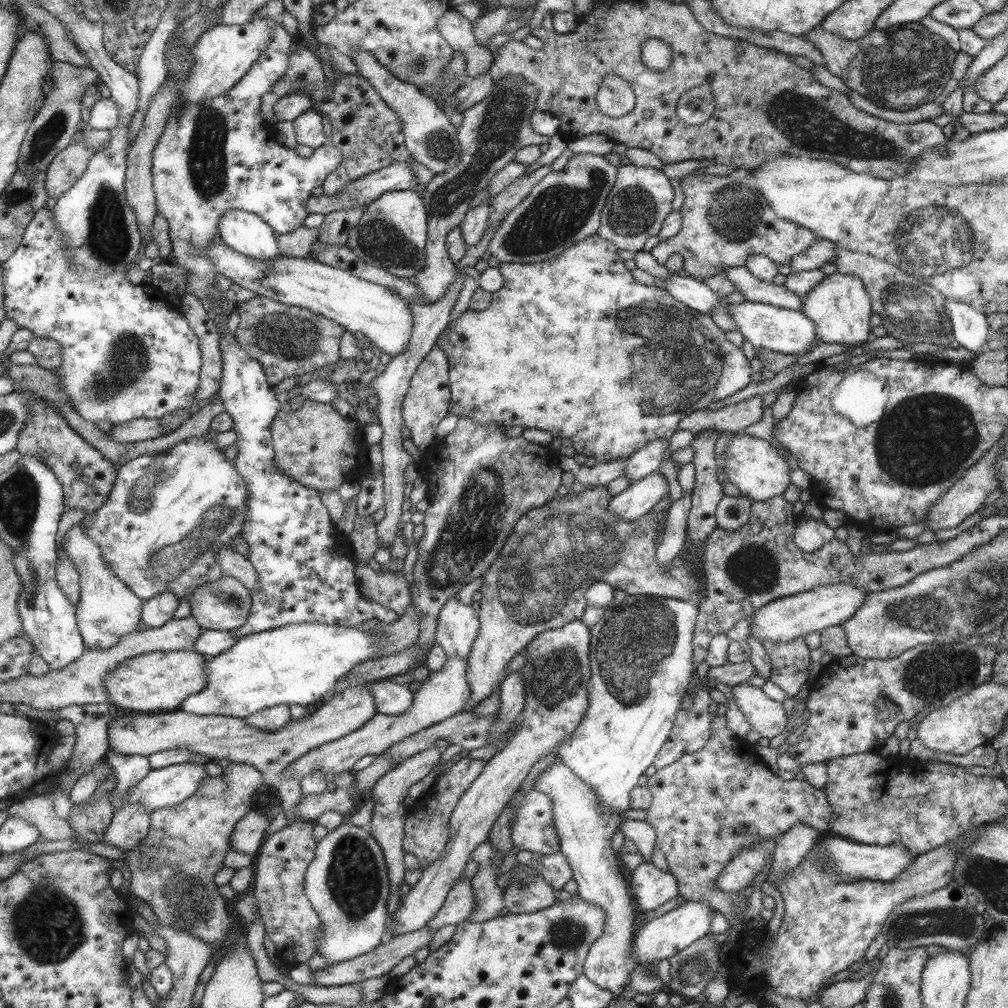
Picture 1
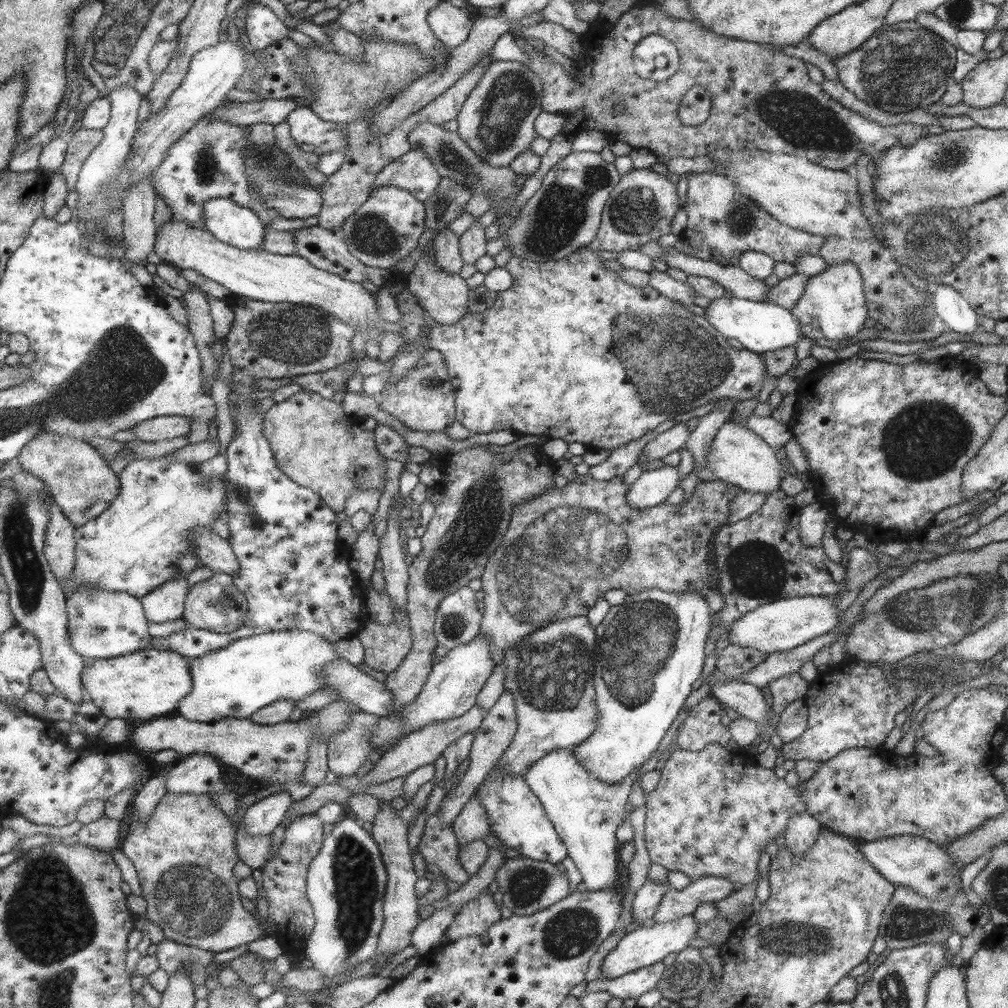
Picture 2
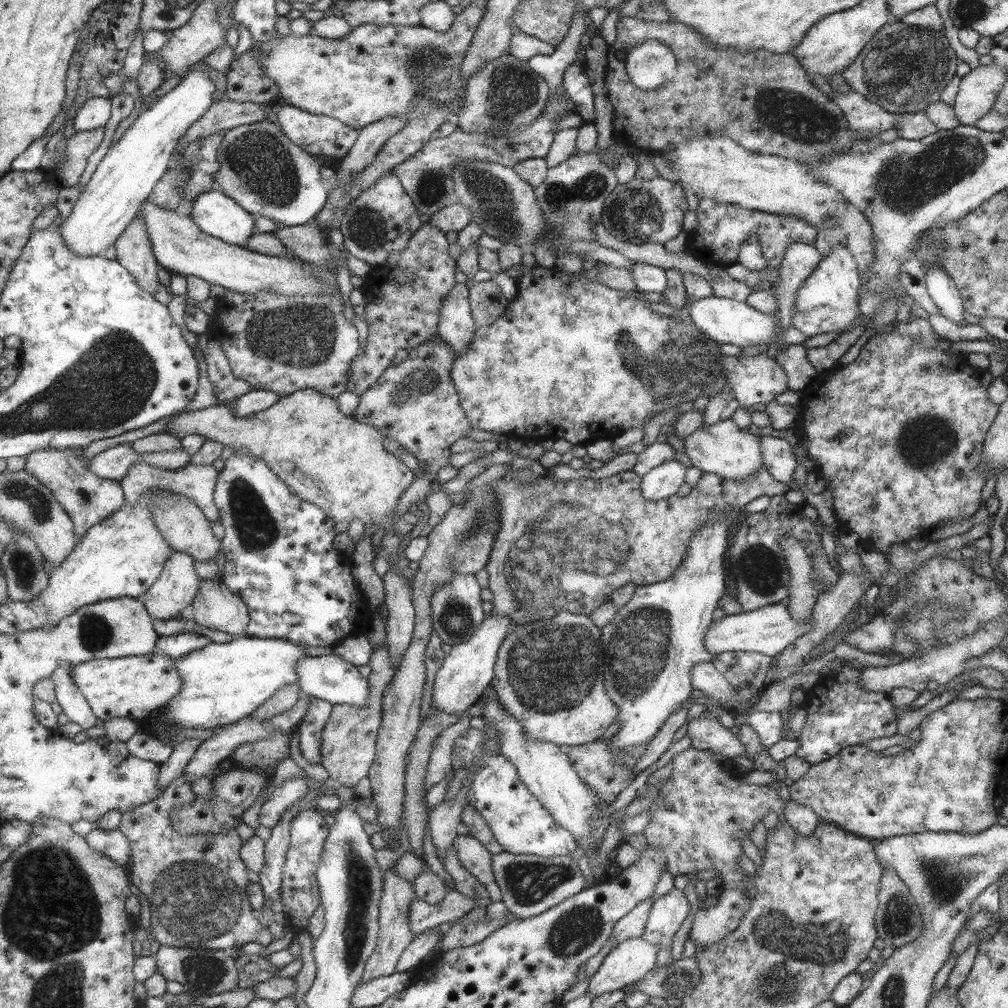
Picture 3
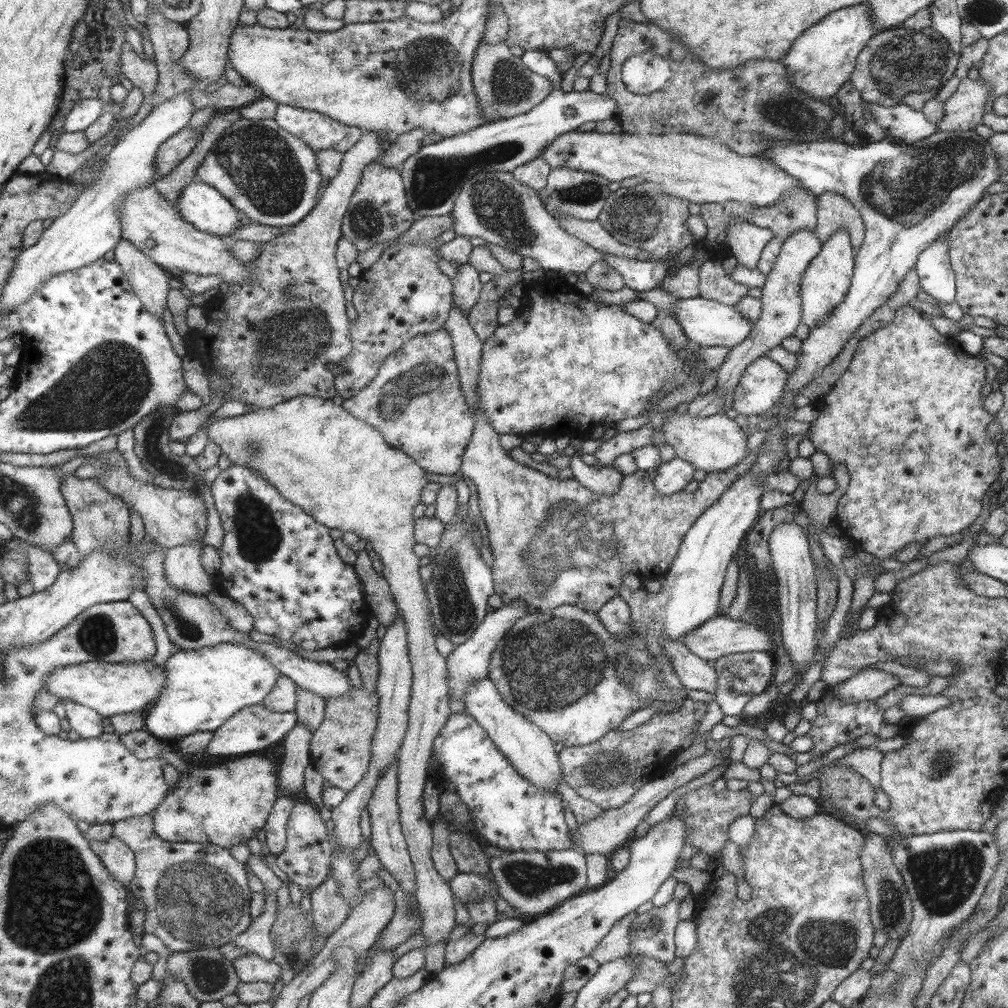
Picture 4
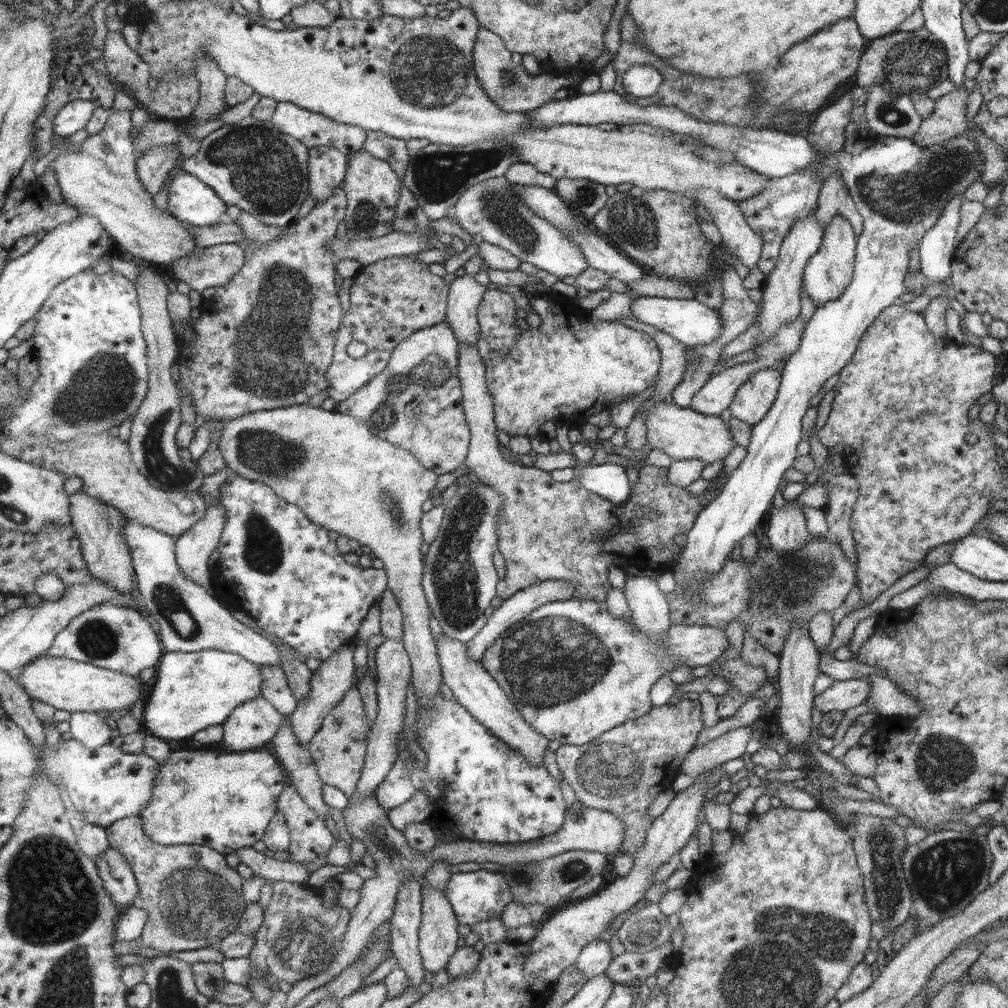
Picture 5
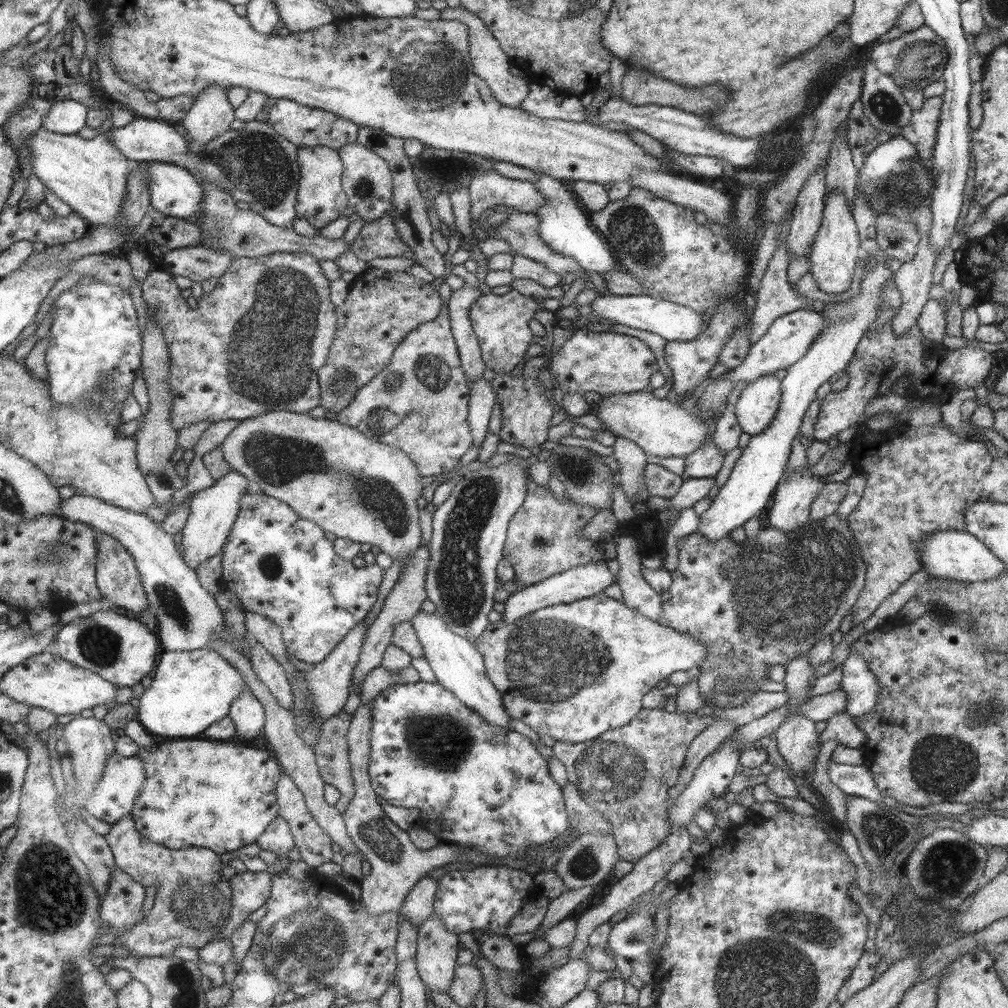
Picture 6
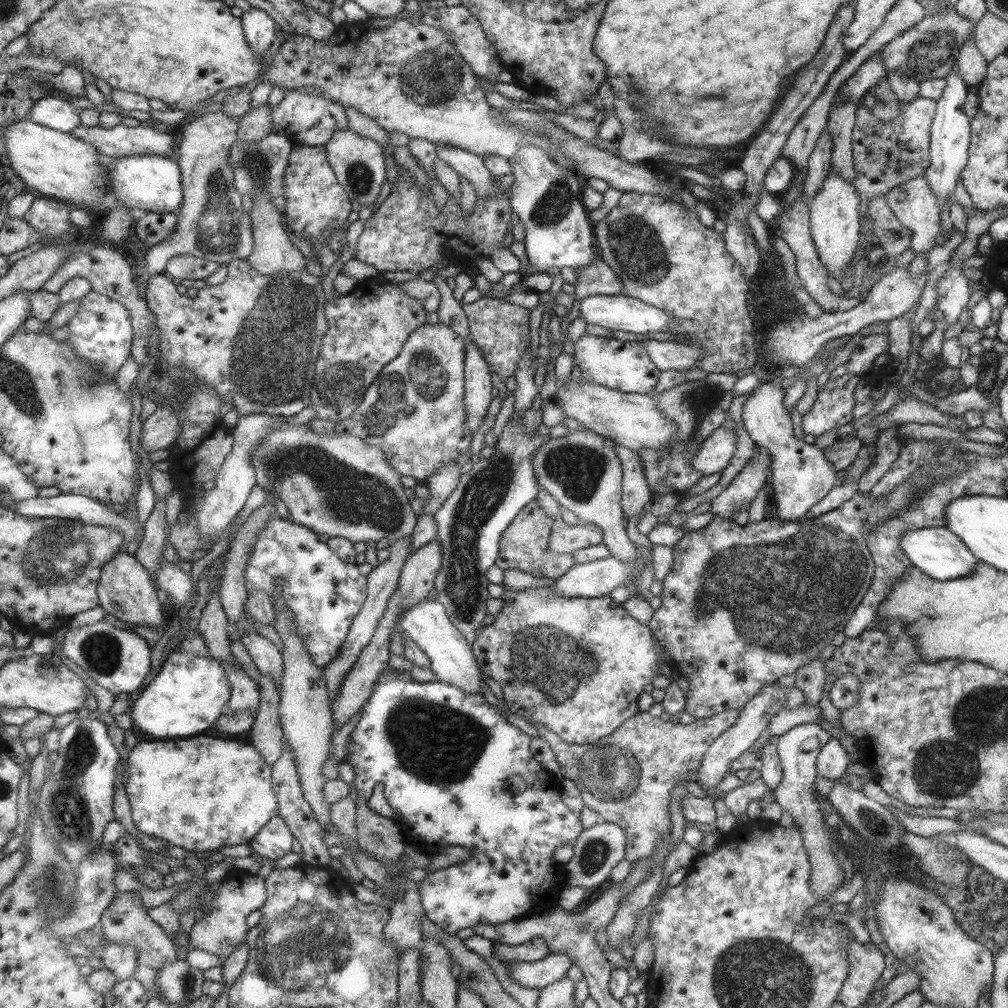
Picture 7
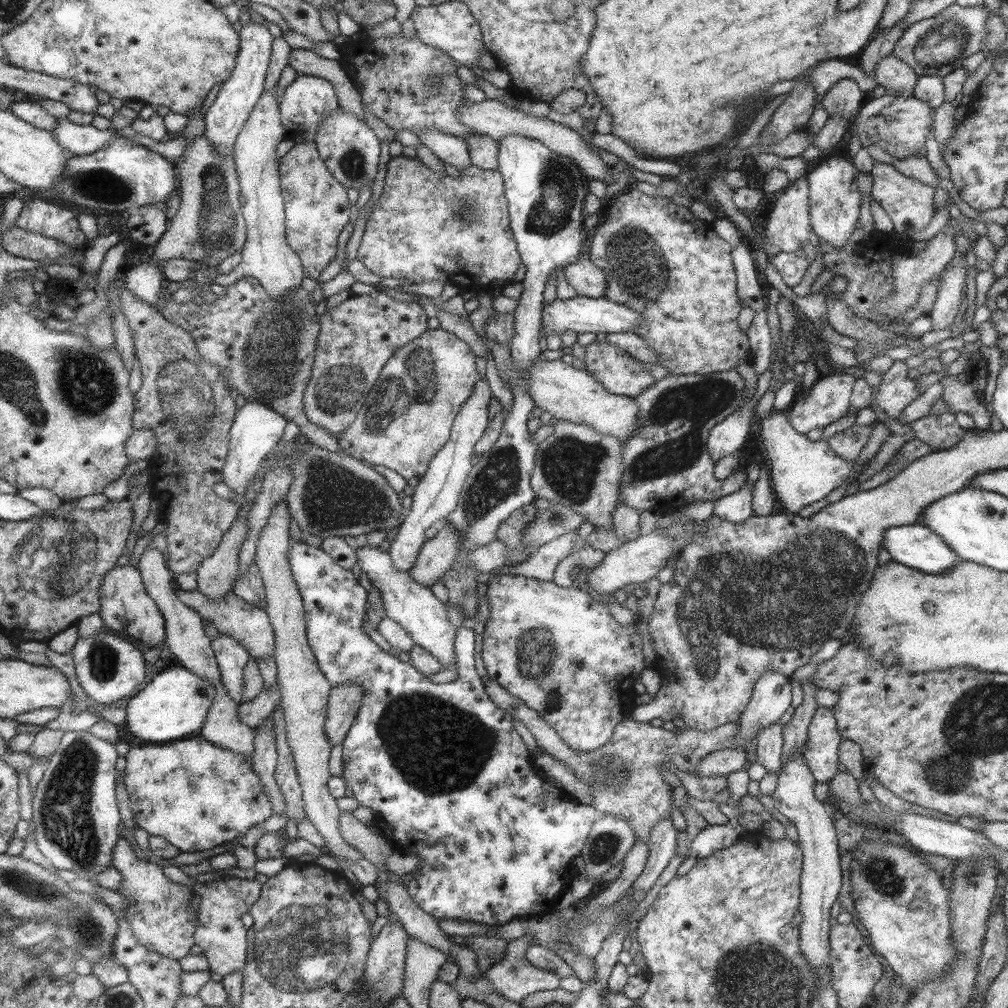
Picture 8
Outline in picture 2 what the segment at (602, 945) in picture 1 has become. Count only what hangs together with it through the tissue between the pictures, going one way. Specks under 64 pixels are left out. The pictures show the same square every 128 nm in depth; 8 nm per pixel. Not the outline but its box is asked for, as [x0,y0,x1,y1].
[523,749,647,892]

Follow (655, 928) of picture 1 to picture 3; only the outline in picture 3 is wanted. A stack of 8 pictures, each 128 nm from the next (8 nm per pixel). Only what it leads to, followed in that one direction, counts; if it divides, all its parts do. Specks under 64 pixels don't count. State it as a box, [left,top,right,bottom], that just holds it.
[585,937,657,1000]

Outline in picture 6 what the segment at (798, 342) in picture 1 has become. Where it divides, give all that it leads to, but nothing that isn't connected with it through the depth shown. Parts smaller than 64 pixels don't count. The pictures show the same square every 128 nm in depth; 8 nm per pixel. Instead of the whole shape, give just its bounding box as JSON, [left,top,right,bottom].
[591,294,703,342]

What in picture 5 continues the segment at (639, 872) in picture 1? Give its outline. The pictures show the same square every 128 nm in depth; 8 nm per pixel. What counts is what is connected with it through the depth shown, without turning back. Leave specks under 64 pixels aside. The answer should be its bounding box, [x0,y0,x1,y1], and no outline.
[575,939,613,981]

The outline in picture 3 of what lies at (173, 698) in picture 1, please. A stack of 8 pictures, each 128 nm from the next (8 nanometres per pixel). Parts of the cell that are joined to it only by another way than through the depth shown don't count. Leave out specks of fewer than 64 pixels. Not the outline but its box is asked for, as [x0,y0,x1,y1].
[72,655,182,722]

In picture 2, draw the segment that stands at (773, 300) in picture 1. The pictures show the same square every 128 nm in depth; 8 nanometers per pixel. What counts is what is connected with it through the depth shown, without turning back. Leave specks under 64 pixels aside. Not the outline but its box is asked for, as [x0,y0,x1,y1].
[637,241,769,301]

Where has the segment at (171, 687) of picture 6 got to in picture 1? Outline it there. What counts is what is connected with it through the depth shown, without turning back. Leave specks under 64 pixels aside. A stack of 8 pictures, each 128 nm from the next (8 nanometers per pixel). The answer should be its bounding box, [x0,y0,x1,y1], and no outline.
[181,622,385,719]

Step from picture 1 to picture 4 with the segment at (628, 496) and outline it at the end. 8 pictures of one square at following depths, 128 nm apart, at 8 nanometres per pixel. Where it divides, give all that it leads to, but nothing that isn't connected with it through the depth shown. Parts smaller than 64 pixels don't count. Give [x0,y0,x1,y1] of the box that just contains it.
[652,457,694,494]

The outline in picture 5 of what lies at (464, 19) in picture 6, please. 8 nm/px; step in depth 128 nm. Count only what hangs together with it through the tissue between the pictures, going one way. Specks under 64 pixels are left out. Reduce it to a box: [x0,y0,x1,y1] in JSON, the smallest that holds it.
[472,26,572,113]

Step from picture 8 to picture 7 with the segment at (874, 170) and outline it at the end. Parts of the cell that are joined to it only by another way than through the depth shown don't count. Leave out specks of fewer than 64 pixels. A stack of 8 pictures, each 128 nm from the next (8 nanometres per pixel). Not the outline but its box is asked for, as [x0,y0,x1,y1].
[883,177,939,274]

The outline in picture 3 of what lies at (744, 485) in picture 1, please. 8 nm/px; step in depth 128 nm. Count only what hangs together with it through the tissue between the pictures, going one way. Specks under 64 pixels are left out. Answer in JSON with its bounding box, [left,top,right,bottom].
[682,419,762,481]

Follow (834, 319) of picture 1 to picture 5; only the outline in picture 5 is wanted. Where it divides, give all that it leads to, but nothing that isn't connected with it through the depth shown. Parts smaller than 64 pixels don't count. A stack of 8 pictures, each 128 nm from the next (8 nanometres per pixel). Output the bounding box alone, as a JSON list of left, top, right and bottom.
[802,216,855,306]

